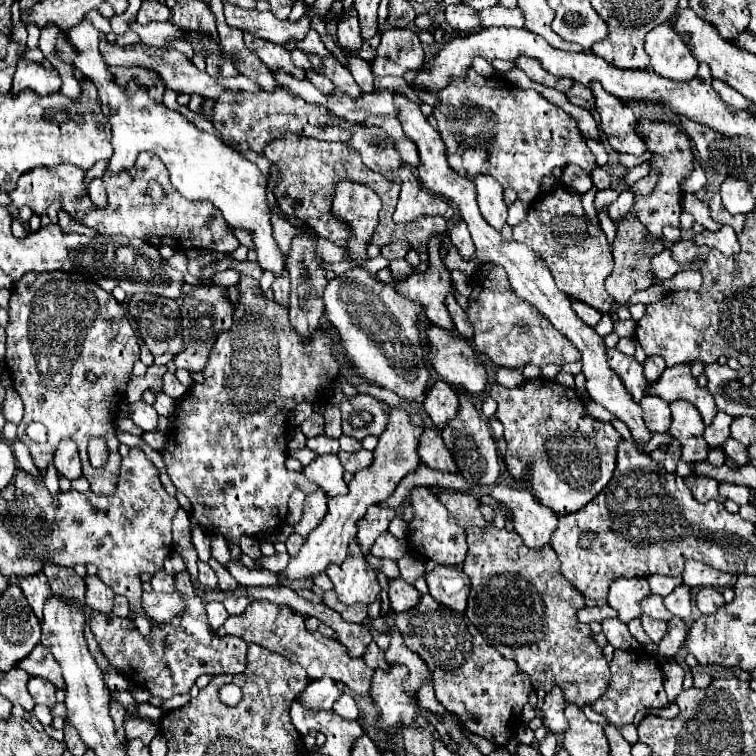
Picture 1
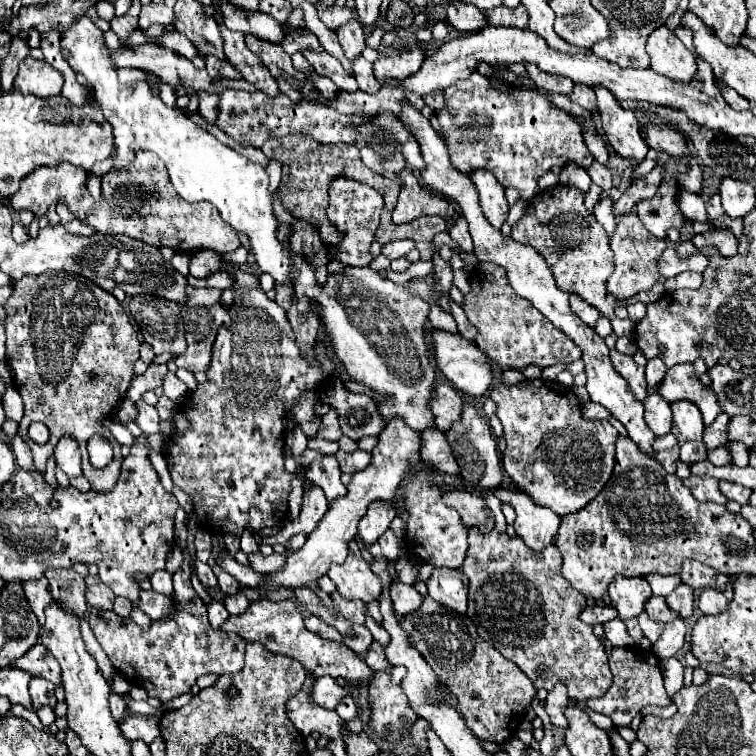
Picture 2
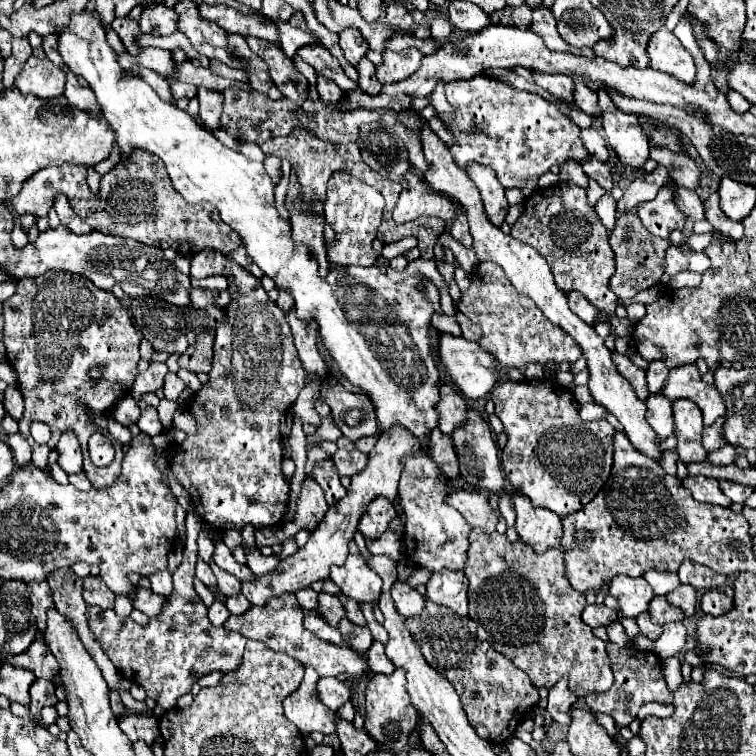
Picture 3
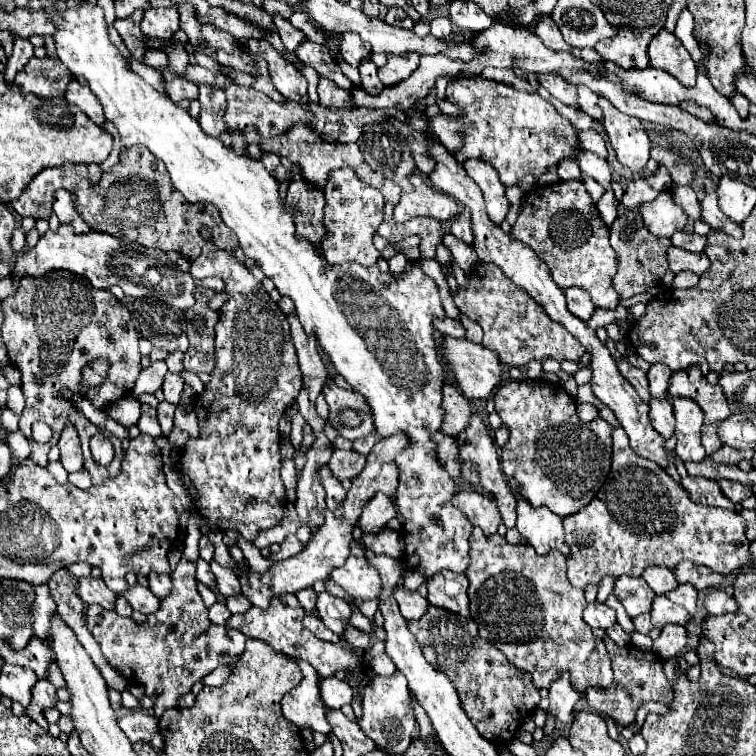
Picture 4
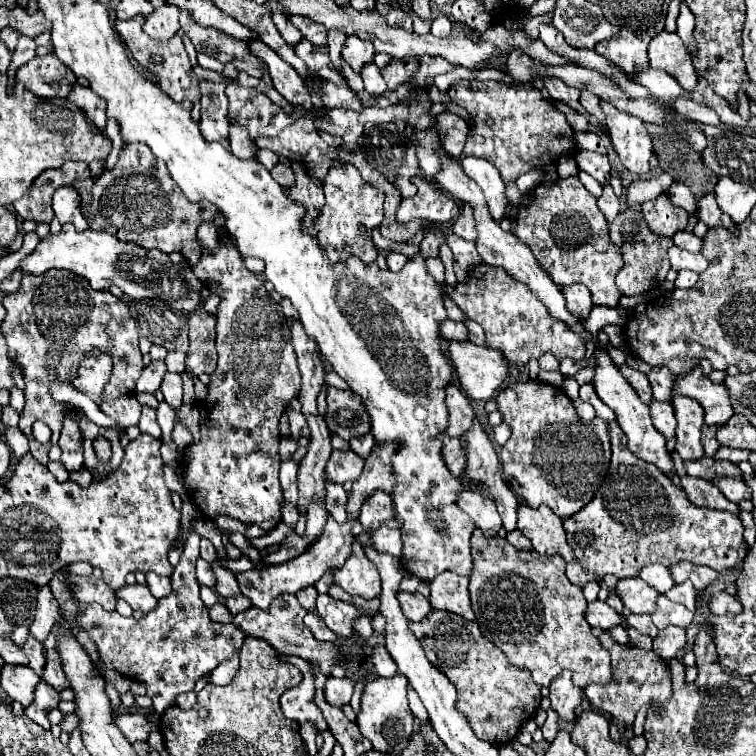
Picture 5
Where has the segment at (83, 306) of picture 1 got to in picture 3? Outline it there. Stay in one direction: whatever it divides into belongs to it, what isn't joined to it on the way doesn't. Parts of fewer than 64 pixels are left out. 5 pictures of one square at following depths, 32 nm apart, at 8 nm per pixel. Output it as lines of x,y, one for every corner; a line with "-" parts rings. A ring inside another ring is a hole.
46,272
46,276
18,280
14,296
2,302
2,314
6,360
18,372
18,388
26,402
20,418
20,434
28,438
32,446
32,462
38,468
46,468
48,454
62,432
66,428
74,428
84,454
84,472
88,474
92,486
102,488
112,484
118,478
124,458
122,444
114,442
106,430
98,428
88,418
84,404
98,414
108,414
110,408
130,392
134,378
138,376
140,336
128,310
112,292
96,288
90,280
86,280
86,276
-
90,364
106,364
106,372
102,372
102,380
98,380
98,384
86,384
86,368
90,368
-
34,420
48,424
52,430
52,438
44,446
30,440
30,424
-
94,432
104,432
114,442
116,456
106,468
98,468
90,460
88,438

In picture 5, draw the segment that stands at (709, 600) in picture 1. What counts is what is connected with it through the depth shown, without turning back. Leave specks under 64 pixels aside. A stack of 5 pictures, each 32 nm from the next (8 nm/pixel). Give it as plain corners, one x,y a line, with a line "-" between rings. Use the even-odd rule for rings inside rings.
718,592
710,598
708,604
710,612
716,616
728,616
728,614
740,614
742,612
742,604
738,602
736,596
728,594
728,592

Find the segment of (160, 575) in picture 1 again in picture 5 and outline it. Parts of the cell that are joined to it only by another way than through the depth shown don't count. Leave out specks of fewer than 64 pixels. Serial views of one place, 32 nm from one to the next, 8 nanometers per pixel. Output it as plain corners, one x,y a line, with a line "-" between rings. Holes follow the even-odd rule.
152,572
146,574
146,584
148,584
154,598
164,598
172,592
170,578
164,578
164,576
158,576
158,574
152,574

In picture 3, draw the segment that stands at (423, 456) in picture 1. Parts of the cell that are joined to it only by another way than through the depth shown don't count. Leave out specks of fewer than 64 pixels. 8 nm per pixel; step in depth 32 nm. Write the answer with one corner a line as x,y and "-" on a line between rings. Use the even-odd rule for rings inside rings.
438,428
434,430
434,436
430,436
430,444
434,444
434,460
436,464
440,464
440,468
452,478
456,480
460,476
458,472
458,458
456,458
456,450
454,450
454,442
450,440
450,436
442,434

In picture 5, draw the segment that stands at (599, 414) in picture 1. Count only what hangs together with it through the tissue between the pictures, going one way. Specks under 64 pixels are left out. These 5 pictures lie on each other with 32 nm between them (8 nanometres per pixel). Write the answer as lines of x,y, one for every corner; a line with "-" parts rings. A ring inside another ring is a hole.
576,398
576,400
574,400
574,408
576,408
576,414
578,414
578,416
580,416
584,422
590,422
590,420
596,416
596,412
594,412
592,404
582,402
580,398

